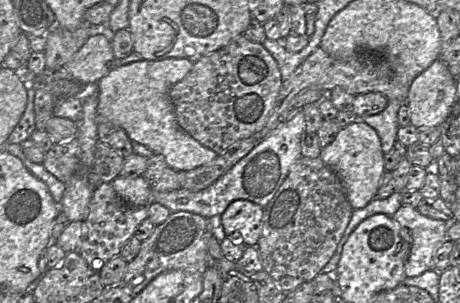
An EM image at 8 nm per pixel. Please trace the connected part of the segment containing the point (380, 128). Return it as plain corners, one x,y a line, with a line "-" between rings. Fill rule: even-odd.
399,100
388,101
385,109
378,114
356,117
356,122
363,122
372,127
381,141
381,149
383,154
388,153
393,149
394,143
397,140
398,111
401,105
406,104

